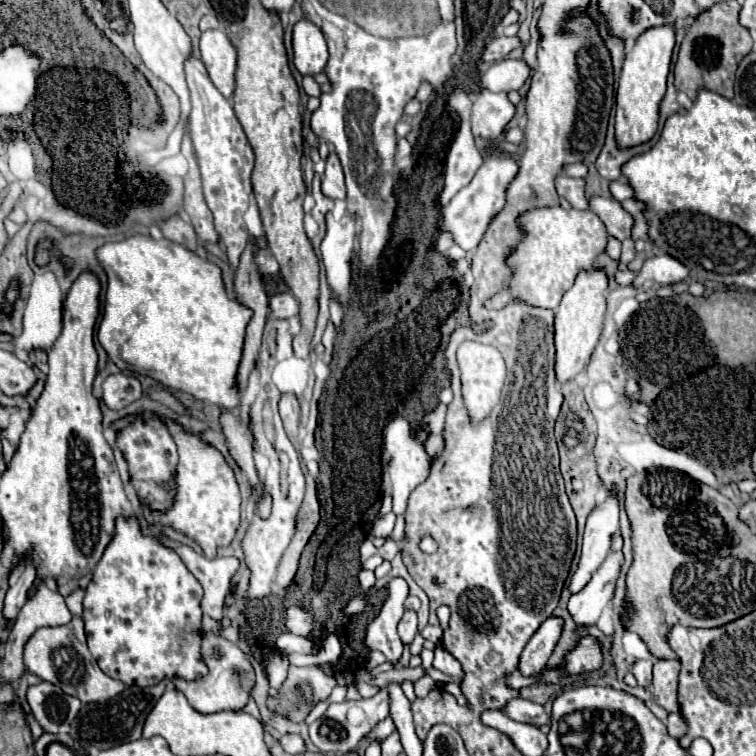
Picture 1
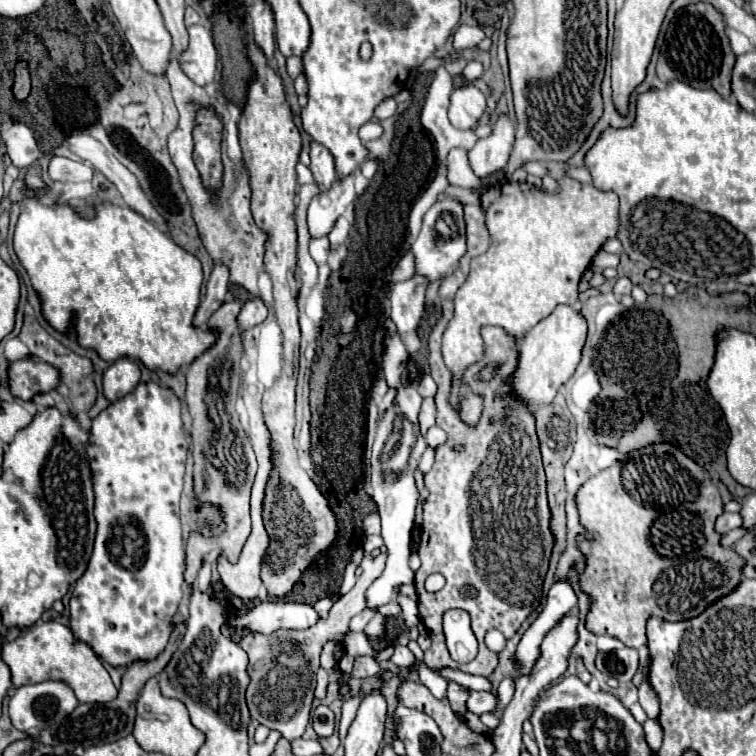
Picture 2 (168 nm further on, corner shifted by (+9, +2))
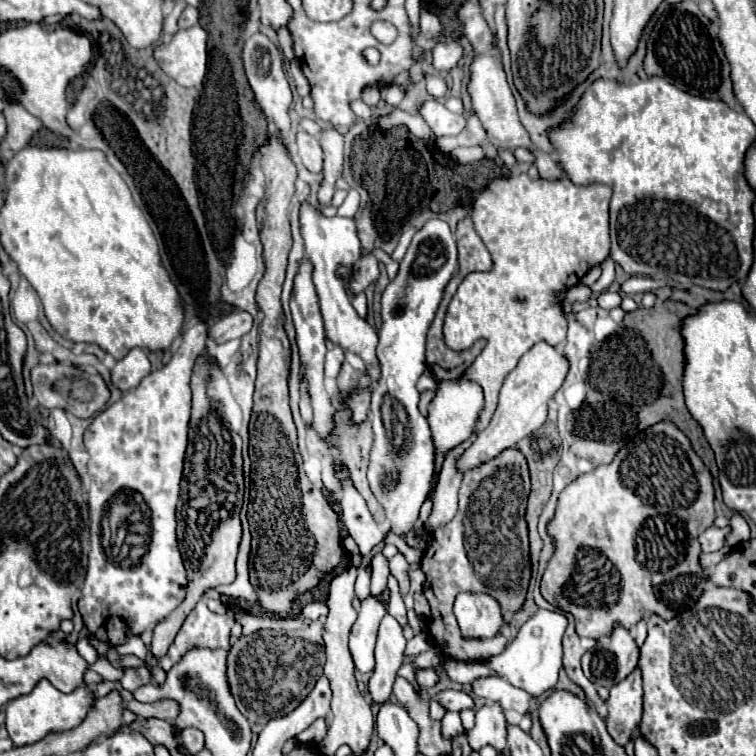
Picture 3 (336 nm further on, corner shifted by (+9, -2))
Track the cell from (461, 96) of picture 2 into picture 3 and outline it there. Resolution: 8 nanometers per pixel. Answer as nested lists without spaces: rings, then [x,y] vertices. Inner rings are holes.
[[[439,100],[425,102],[419,112],[425,116],[425,120],[431,126],[435,136],[457,136],[467,124],[463,114],[449,112],[445,108],[445,104],[441,104]]]

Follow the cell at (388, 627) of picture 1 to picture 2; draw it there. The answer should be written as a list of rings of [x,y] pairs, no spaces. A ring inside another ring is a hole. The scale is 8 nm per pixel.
[[[321,704],[313,712],[313,728],[319,736],[331,736],[333,734],[333,712]]]

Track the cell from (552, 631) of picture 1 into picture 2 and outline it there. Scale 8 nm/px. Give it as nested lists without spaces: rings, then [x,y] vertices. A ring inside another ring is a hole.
[[[503,678],[503,682],[499,684],[499,688],[497,688],[497,706],[495,706],[495,710],[491,712],[493,716],[497,716],[497,718],[501,718],[501,714],[503,714],[503,708],[511,702],[511,698],[513,698],[513,692],[515,692],[515,684],[513,684],[513,680],[511,678]]]

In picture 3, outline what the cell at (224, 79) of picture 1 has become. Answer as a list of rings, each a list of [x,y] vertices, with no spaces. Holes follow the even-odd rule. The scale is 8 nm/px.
[[[201,26],[179,30],[167,46],[155,50],[155,60],[181,86],[201,86],[207,74],[207,32]]]

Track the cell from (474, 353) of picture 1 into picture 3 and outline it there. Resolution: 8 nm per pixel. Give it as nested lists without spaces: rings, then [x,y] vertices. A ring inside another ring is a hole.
[[[517,174],[493,180],[475,196],[471,218],[477,234],[491,252],[493,268],[489,272],[471,272],[463,278],[445,314],[443,340],[445,346],[455,352],[469,350],[479,338],[487,340],[483,354],[477,356],[465,372],[467,380],[473,380],[483,388],[485,406],[479,412],[473,434],[445,454],[435,486],[433,512],[425,522],[429,532],[439,524],[447,524],[457,512],[457,490],[463,478],[457,462],[475,436],[489,424],[507,372],[515,368],[523,352],[535,342],[547,340],[555,346],[565,342],[567,318],[559,294],[575,286],[589,268],[601,264],[609,256],[611,194],[611,188],[603,184],[579,188],[569,178],[551,182]]]

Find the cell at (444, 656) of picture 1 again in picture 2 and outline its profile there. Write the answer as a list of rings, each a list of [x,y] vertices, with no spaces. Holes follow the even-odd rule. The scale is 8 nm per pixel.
[[[443,668],[443,670],[439,670],[439,674],[447,680],[461,684],[463,688],[469,688],[469,690],[489,690],[491,688],[489,680],[483,676],[471,676],[471,674],[459,672],[459,670],[451,670],[451,668]]]

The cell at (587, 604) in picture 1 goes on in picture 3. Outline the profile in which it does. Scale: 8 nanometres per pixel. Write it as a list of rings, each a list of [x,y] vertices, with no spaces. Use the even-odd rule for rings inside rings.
[[[449,660],[447,664],[443,664],[443,668],[447,670],[449,678],[461,684],[469,684],[477,678],[487,678],[493,676],[493,670],[487,668],[485,662],[457,662],[457,660]]]

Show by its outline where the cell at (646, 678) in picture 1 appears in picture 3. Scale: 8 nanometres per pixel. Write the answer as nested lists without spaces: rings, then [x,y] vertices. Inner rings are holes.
[[[615,626],[611,636],[601,638],[597,648],[583,656],[583,672],[595,686],[613,688],[625,680],[639,662],[639,648],[629,630]]]

